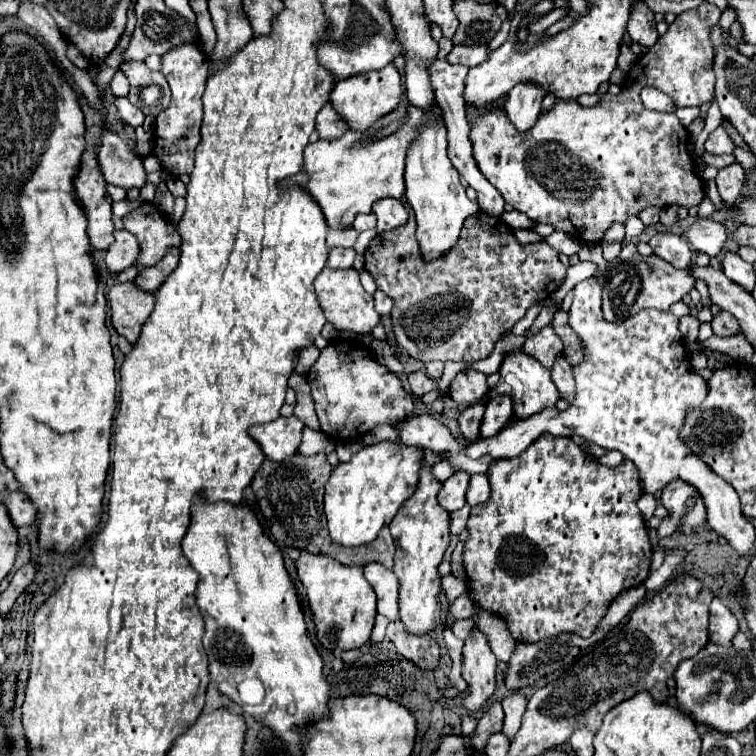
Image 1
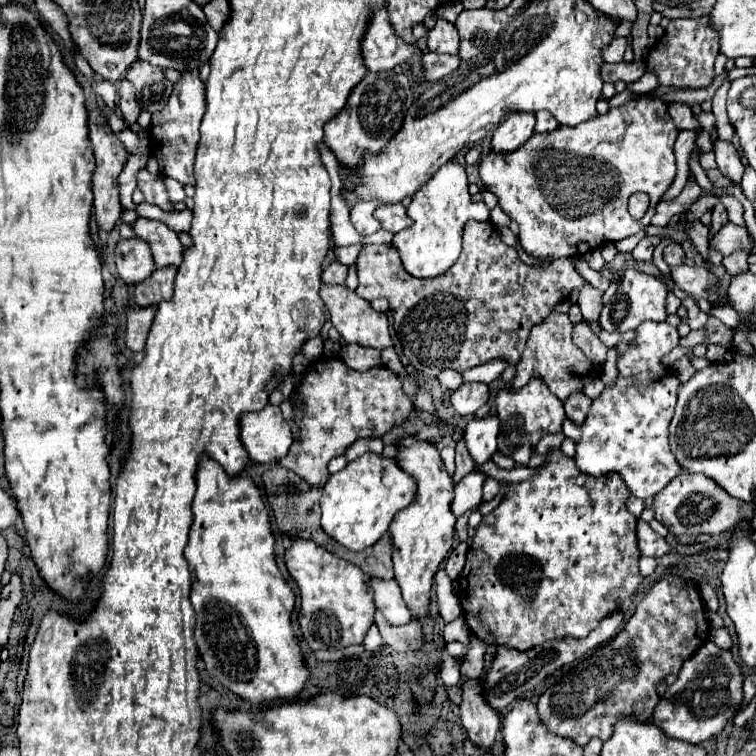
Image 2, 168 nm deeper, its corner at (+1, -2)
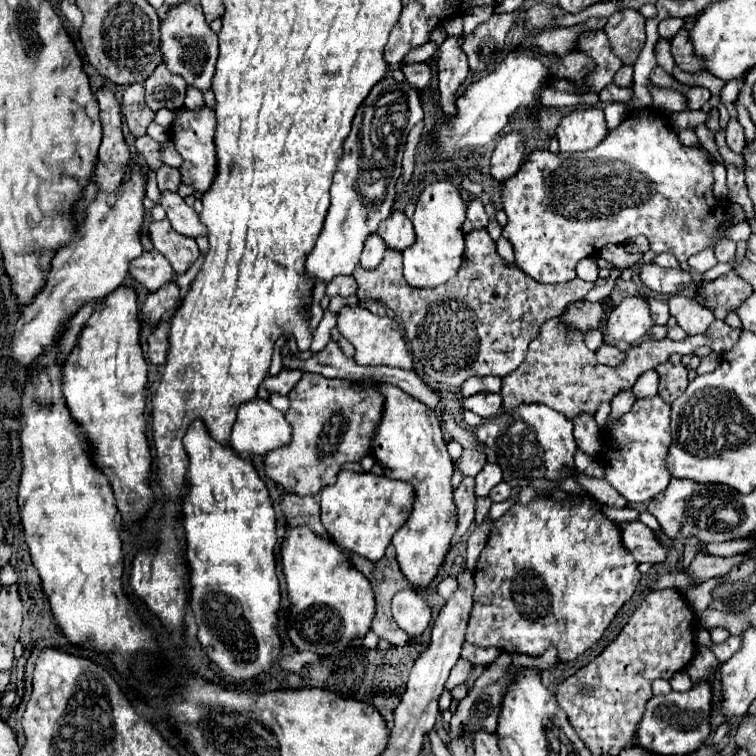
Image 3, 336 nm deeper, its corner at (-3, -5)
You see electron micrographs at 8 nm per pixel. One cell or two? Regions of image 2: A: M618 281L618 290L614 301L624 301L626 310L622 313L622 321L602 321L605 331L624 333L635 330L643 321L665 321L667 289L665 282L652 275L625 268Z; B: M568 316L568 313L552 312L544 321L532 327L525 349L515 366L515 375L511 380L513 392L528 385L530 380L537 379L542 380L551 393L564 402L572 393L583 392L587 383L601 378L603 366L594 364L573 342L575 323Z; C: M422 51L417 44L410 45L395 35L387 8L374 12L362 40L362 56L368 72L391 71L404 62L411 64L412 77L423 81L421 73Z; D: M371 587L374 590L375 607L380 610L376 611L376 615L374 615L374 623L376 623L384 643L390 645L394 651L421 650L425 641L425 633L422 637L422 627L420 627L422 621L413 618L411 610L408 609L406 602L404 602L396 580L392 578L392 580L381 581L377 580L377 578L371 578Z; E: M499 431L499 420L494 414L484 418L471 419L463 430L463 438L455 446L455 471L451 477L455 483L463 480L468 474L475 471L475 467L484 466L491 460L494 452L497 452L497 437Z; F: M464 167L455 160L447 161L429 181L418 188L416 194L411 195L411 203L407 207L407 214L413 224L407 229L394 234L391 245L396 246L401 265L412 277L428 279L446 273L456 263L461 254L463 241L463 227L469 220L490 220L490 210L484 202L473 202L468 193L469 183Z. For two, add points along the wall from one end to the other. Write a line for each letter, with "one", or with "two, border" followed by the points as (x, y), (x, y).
A: one
B: one
C: one
D: two, border (379, 611), (392, 624), (405, 624), (413, 620)
E: two, border (462, 438), (468, 456), (475, 466)
F: one

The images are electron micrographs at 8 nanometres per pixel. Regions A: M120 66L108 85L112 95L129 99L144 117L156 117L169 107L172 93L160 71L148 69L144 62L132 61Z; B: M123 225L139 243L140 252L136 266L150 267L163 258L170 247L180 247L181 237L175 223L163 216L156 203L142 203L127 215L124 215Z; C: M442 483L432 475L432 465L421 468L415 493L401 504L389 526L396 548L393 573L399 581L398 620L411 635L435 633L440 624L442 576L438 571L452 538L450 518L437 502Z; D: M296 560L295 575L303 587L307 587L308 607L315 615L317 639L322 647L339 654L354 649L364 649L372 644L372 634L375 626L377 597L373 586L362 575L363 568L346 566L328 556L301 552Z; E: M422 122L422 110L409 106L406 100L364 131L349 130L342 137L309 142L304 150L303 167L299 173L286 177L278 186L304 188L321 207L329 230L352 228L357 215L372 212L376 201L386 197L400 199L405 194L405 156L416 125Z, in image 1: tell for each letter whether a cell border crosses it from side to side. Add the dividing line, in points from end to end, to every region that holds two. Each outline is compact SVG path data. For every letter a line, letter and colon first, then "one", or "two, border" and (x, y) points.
A: two, border (120, 69), (123, 71), (129, 85), (126, 96)
B: one
C: one
D: one
E: one

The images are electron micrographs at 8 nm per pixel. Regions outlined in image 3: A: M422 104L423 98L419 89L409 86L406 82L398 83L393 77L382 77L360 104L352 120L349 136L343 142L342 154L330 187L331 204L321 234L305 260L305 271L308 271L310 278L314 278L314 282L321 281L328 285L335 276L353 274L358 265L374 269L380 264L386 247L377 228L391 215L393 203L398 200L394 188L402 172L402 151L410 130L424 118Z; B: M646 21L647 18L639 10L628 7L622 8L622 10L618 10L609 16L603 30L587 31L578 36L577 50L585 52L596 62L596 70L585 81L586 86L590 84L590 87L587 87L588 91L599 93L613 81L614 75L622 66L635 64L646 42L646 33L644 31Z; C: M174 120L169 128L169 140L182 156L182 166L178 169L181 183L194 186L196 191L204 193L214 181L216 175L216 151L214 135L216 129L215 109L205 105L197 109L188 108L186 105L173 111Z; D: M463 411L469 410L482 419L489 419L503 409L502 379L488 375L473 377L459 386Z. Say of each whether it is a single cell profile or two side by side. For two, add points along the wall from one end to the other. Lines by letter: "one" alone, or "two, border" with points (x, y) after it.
A: two, border (376, 231), (362, 245), (359, 259), (360, 264)
B: two, border (604, 29), (603, 31), (612, 51), (624, 65)
C: one
D: two, border (498, 393), (483, 390), (463, 397)

